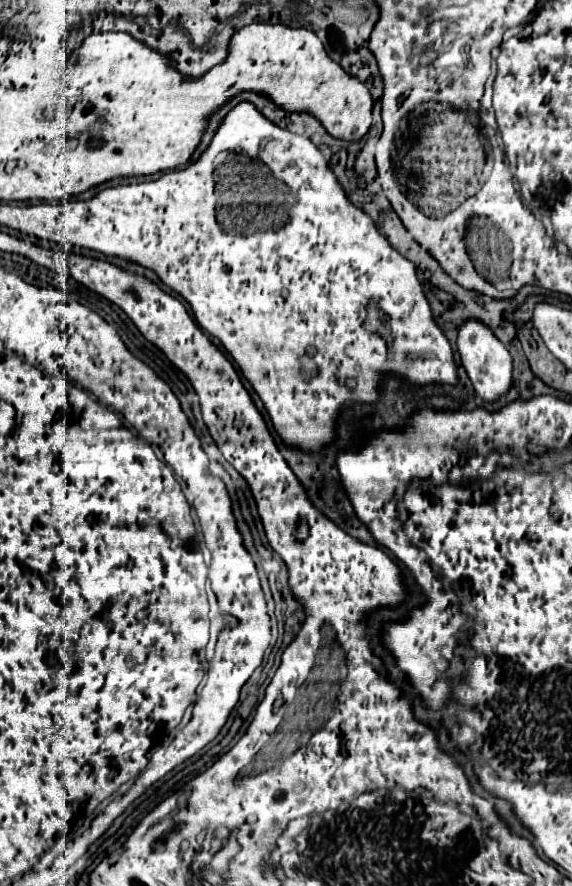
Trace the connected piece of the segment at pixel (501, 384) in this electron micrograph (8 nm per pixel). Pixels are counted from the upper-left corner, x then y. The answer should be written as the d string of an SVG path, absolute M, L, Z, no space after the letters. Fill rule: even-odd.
M466 319L458 327L458 341L456 343L458 343L458 353L462 357L462 365L470 377L476 393L484 401L494 401L510 389L510 385L512 385L512 357L486 323L482 323L480 319Z

